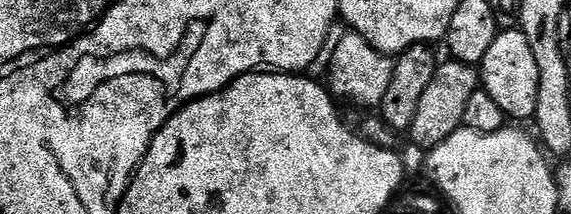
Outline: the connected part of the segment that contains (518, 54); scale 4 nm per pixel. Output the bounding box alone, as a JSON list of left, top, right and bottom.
[479,28,539,123]

